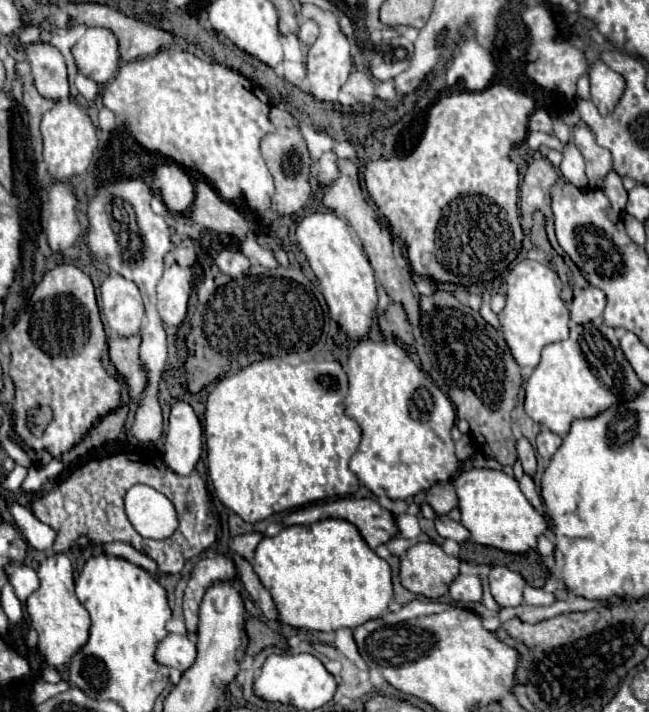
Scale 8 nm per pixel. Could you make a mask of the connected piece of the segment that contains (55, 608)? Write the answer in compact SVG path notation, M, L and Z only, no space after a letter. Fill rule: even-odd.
M55 553L49 555L39 571L39 589L35 593L29 595L27 599L27 611L33 623L33 629L39 635L39 653L45 657L47 665L61 669L65 667L71 657L87 643L89 639L89 627L91 627L91 619L89 619L89 611L83 607L83 603L79 603L77 595L75 595L75 585L73 585L73 565L69 561L69 557L65 553Z

